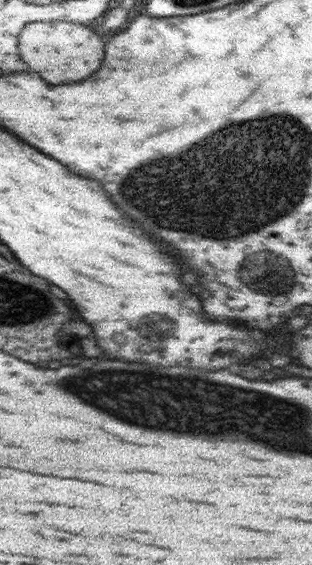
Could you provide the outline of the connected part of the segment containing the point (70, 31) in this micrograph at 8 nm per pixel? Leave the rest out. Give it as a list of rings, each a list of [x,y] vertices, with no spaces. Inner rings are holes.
[[[64,20],[36,21],[24,25],[19,36],[18,48],[22,60],[28,64],[28,68],[38,72],[46,82],[50,82],[50,84],[74,84],[76,80],[86,80],[90,74],[94,74],[102,66],[104,44],[102,44],[100,36],[102,35],[98,31],[90,29],[88,25],[76,22]]]

